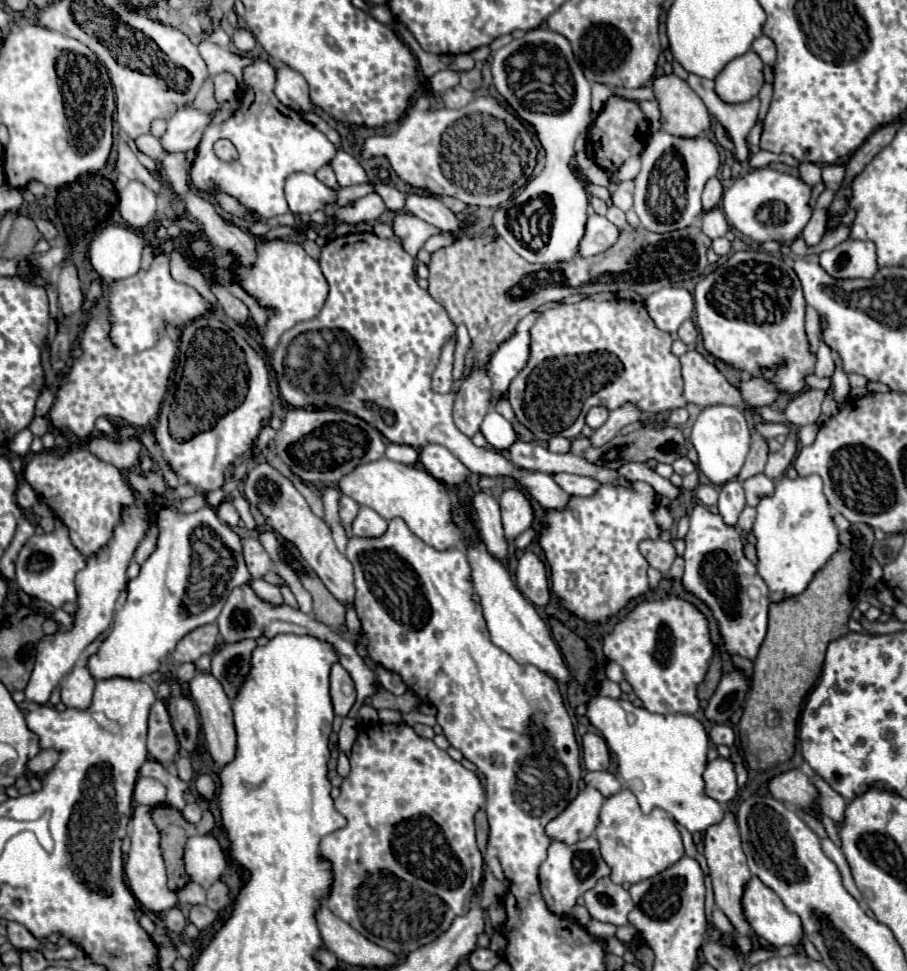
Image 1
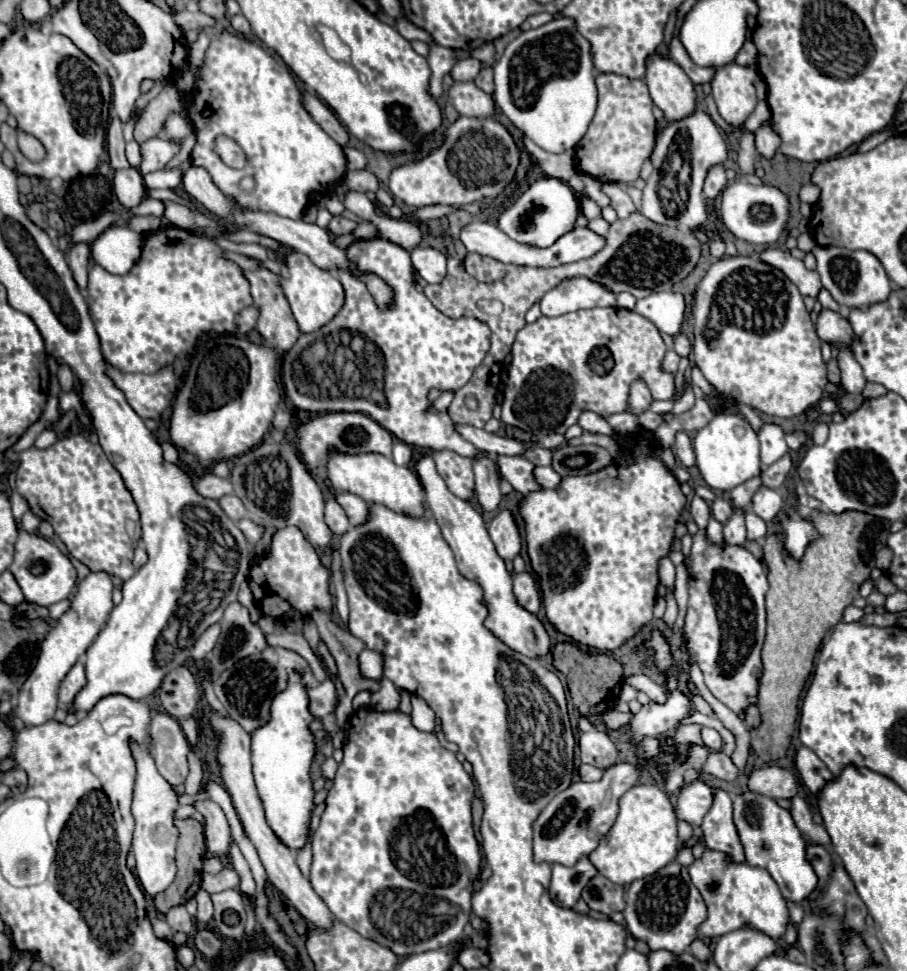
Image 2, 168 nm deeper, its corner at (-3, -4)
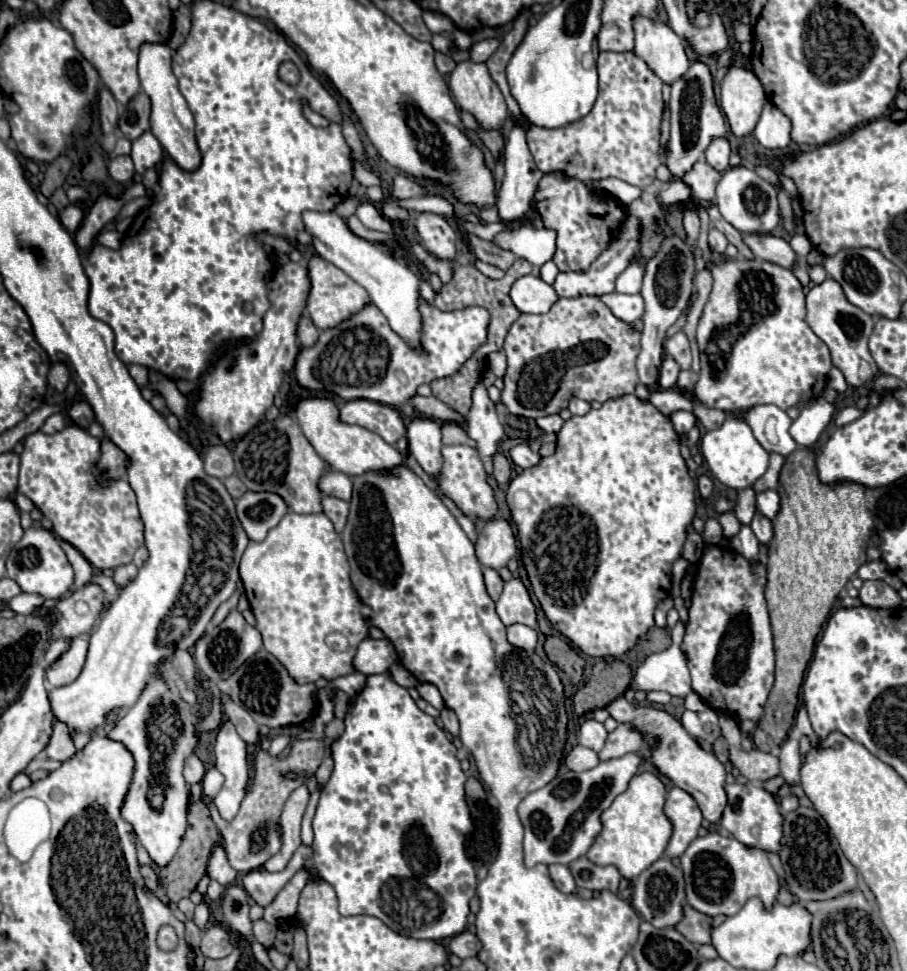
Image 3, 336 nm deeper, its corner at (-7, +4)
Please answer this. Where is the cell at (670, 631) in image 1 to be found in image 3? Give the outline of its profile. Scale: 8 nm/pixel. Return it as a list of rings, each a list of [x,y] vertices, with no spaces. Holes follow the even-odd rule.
[[[620,724],[614,732],[608,734],[606,746],[600,752],[600,760],[610,760],[610,758],[624,756],[628,752],[644,748],[644,744],[646,744],[644,736],[634,724]]]

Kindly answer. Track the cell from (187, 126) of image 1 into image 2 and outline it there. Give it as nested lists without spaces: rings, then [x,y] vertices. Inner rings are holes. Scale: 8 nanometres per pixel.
[[[160,136],[146,140],[144,144],[140,144],[140,156],[142,156],[142,162],[138,168],[140,174],[162,170],[178,154],[178,150],[180,150],[178,144],[172,144]]]

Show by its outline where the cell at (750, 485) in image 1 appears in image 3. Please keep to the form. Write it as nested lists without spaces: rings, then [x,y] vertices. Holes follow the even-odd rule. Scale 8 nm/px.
[[[764,490],[758,494],[756,498],[756,508],[760,514],[764,514],[766,518],[774,518],[780,510],[780,496],[776,490]]]

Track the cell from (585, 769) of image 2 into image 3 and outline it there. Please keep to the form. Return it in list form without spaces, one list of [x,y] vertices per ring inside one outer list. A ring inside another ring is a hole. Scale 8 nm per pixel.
[[[574,746],[572,752],[566,756],[566,766],[574,772],[584,772],[584,770],[596,768],[596,764],[600,764],[598,754],[584,746]]]

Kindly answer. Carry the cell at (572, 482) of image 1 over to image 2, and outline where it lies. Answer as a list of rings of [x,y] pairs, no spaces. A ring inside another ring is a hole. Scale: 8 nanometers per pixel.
[[[536,466],[534,468],[534,478],[544,488],[556,488],[556,484],[560,482],[560,474],[554,472],[550,466]]]

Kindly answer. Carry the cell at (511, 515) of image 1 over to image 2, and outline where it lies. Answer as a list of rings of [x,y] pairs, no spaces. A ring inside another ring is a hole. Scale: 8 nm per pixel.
[[[502,510],[496,514],[496,518],[488,526],[488,534],[502,560],[512,560],[522,548],[518,526],[508,510]]]

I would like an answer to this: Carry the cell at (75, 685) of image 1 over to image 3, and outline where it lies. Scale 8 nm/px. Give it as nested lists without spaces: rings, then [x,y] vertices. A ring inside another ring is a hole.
[[[84,636],[74,638],[70,644],[70,650],[66,654],[62,654],[60,660],[52,668],[48,668],[48,674],[46,674],[48,684],[54,688],[72,684],[84,668],[86,650],[88,650],[88,640]]]

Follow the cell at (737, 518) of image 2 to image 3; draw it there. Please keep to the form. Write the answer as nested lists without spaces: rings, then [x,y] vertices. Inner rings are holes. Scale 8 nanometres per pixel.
[[[742,526],[740,528],[740,532],[730,540],[730,544],[732,544],[732,548],[738,552],[738,554],[742,554],[744,558],[748,558],[748,560],[752,560],[752,562],[758,562],[760,558],[758,558],[758,540],[756,540],[756,536],[754,536],[754,532],[752,532],[752,528],[750,526]]]

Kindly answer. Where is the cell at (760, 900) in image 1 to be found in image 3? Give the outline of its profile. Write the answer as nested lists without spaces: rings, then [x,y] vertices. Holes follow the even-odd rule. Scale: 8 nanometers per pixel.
[[[708,832],[706,836],[692,840],[684,852],[684,860],[680,856],[680,866],[684,870],[688,904],[710,918],[718,914],[734,916],[752,896],[760,898],[764,908],[772,908],[778,900],[780,880],[772,870],[768,856],[762,850],[746,848],[738,840],[726,838],[720,832]]]

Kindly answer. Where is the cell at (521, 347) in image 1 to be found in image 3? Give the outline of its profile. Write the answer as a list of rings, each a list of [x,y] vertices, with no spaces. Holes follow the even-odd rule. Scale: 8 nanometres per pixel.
[[[632,216],[628,222],[622,222],[620,232],[610,240],[608,250],[602,252],[602,256],[598,256],[588,272],[560,272],[552,284],[552,288],[556,290],[556,294],[560,298],[578,298],[578,296],[604,296],[604,294],[612,294],[616,292],[616,278],[626,270],[634,250],[638,248],[638,220]]]

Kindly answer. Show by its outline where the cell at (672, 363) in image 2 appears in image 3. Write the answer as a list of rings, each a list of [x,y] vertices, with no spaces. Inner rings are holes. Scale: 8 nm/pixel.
[[[666,356],[662,362],[662,368],[660,368],[658,384],[662,388],[672,388],[678,380],[678,374],[680,374],[680,366],[676,364],[676,360],[672,360],[672,356]]]

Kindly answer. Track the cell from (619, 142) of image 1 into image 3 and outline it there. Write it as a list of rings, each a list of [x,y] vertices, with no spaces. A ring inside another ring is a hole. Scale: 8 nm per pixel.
[[[600,52],[600,94],[590,114],[566,128],[546,130],[528,126],[526,140],[542,172],[560,170],[576,180],[602,180],[608,176],[648,188],[660,166],[658,140],[662,122],[662,80],[634,52]]]

